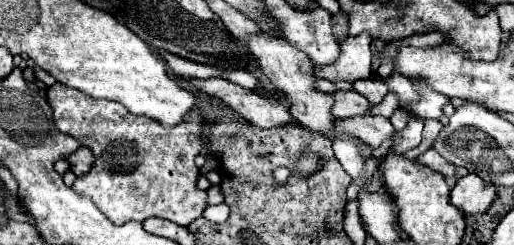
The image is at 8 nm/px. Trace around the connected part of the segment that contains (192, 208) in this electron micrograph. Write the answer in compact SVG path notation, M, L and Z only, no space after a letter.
M60 83L48 89L48 103L58 129L90 147L96 157L92 171L78 177L72 189L90 197L114 225L122 225L130 219L142 223L148 217L162 217L188 227L194 219L202 217L208 207L208 195L196 187L200 169L194 159L206 147L204 125L208 117L200 109L186 113L182 125L166 129L158 121L130 115L126 107L116 101L92 99Z

